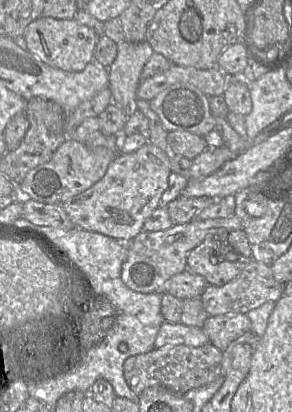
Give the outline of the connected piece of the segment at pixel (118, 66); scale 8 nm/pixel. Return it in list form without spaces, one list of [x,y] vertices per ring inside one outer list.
[[[125,40],[117,45],[116,59],[107,68],[109,88],[112,102],[130,117],[138,110],[137,89],[142,81],[141,72],[154,51],[147,40],[142,42]]]

